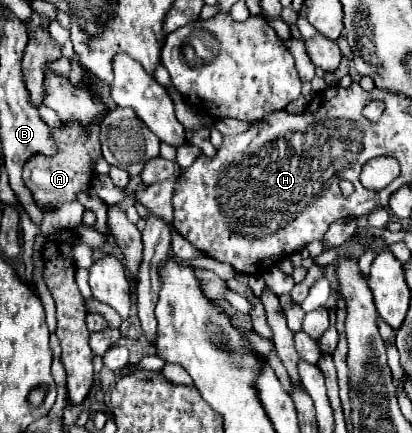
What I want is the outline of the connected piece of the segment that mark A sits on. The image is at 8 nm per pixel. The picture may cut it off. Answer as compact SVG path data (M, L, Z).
M64 125L60 129L52 129L52 135L56 135L56 143L60 147L56 157L44 157L36 155L24 165L24 185L32 191L36 205L44 203L66 203L66 201L76 201L78 191L86 191L92 181L92 161L102 157L100 151L100 139L98 139L98 125L90 127L84 131L78 125Z

